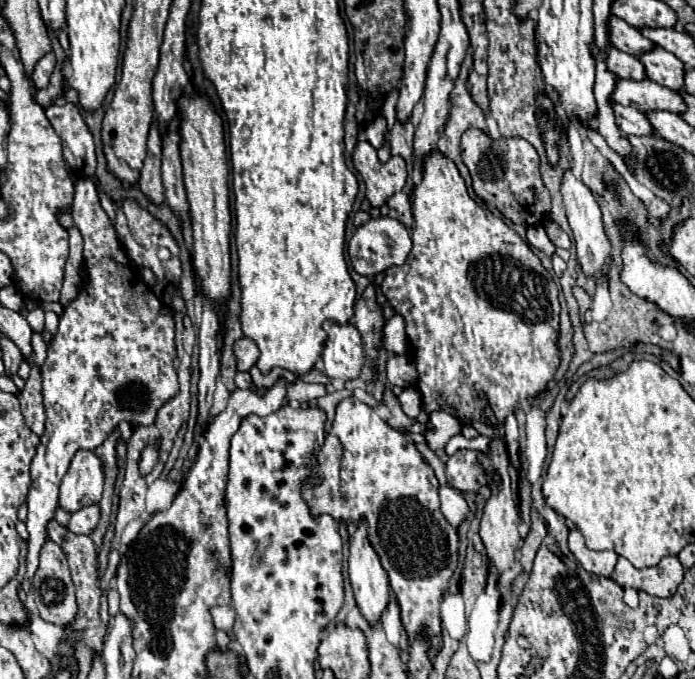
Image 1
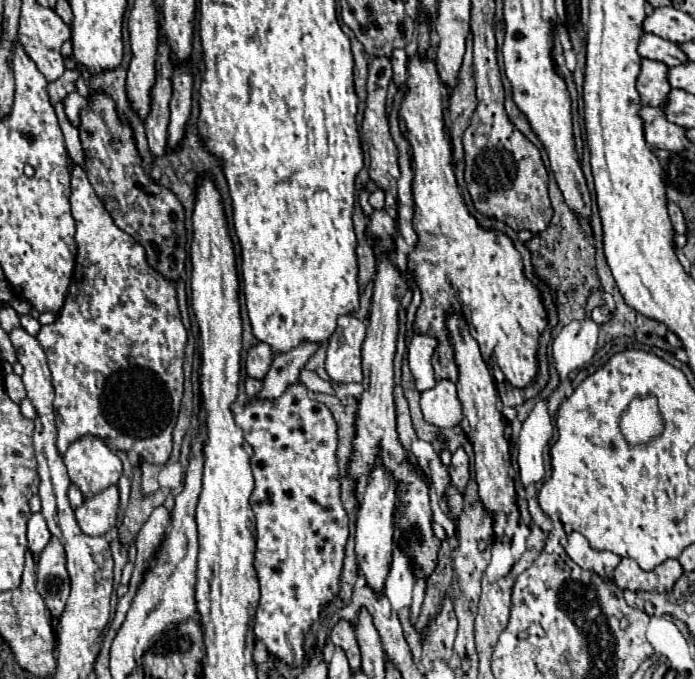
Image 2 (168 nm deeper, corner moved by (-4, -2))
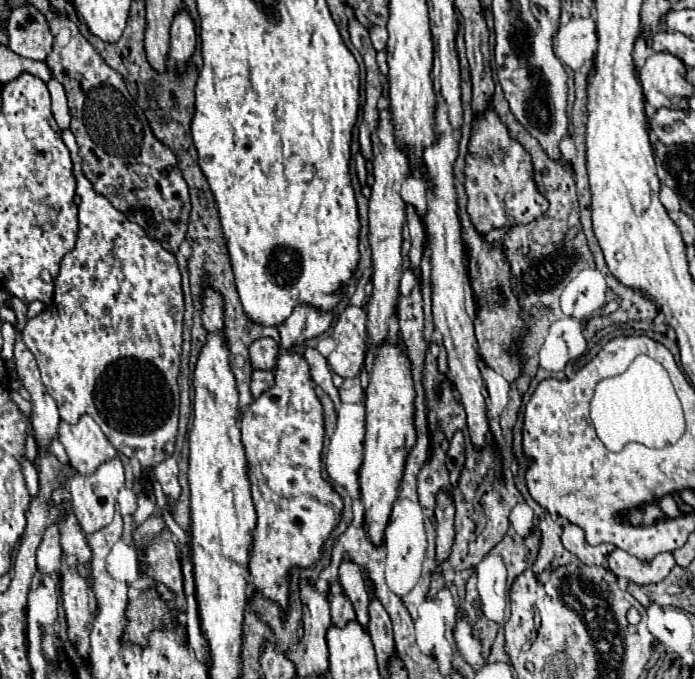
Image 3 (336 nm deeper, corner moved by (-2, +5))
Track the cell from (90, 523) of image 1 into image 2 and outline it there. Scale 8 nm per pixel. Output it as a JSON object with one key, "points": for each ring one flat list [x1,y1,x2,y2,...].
{"points":[[107,487,99,495,85,499,83,505,75,511,77,525,85,535,105,535,115,527,117,519,119,491,117,487]]}

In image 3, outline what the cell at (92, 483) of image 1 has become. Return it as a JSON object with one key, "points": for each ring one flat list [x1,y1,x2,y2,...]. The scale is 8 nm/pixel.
{"points":[[83,416,77,424,59,422,59,440,65,446,71,466,79,474,91,474,105,460,117,456,117,450,101,432,91,416]]}

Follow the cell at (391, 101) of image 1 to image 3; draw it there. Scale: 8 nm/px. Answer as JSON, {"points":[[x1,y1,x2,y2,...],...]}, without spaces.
{"points":[[371,26,369,28,369,36,371,36,371,42,377,50,385,50,385,42,387,42,387,30,381,28,381,26]]}

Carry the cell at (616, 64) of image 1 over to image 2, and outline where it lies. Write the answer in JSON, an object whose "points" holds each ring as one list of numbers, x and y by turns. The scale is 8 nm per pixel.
{"points":[[651,59,641,61,641,71,637,77,637,91,641,95,641,101,651,107,661,107,665,103,665,97,669,93,667,83,667,65]]}

